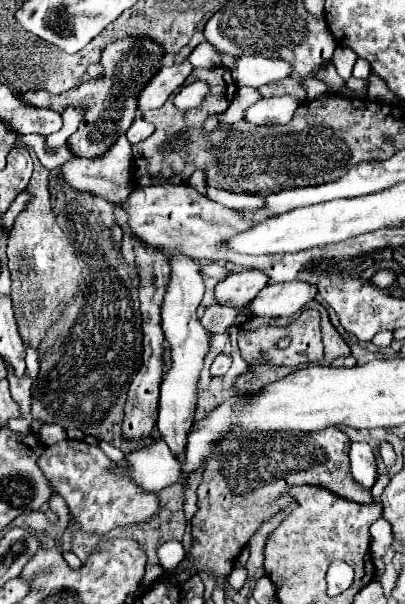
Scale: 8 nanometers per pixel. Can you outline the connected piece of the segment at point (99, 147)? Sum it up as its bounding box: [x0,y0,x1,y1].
[24,39,164,157]

